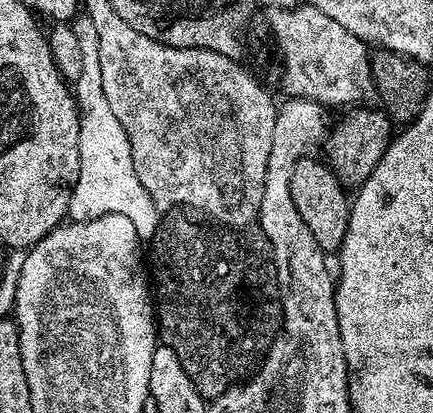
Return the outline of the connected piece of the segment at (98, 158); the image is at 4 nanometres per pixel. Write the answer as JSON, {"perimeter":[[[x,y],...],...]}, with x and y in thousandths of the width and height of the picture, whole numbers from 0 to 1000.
{"perimeter":[[[173,41],[162,58],[182,90],[192,128],[192,172],[171,203],[171,240],[185,274],[180,322],[180,431],[162,477],[159,525],[169,535],[206,535],[212,525],[254,518],[286,521],[305,533],[326,584],[344,584],[365,557],[367,525],[349,472],[328,458],[309,412],[300,334],[277,300],[263,266],[245,249],[231,184],[226,90],[222,63],[206,41]]]}

